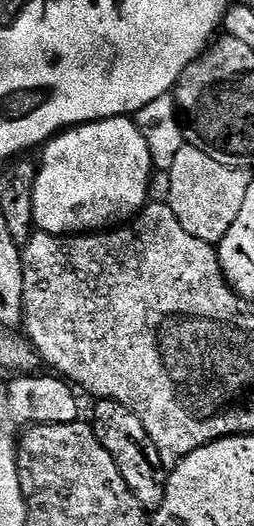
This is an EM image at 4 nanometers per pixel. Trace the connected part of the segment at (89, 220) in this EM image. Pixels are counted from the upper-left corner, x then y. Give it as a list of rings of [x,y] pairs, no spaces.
[[[113,116],[107,120],[97,120],[91,124],[79,124],[76,128],[67,128],[58,133],[41,149],[42,160],[37,165],[38,176],[35,178],[35,192],[32,198],[32,210],[34,211],[34,228],[39,232],[47,232],[53,236],[72,236],[75,234],[93,234],[99,230],[110,230],[115,226],[121,226],[134,219],[148,203],[146,195],[150,192],[150,151],[148,142],[144,142],[144,134],[140,134],[137,123],[128,116]]]

